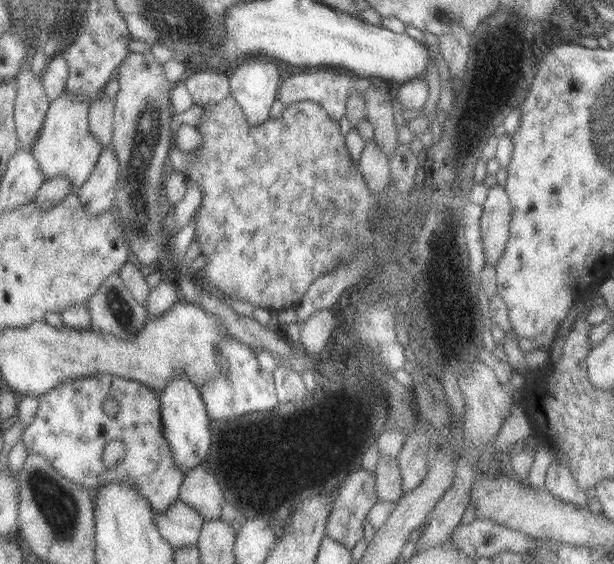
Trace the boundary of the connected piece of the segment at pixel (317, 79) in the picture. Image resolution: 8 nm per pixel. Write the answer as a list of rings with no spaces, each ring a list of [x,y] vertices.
[[[331,69],[326,71],[315,71],[315,73],[309,73],[306,70],[295,73],[287,77],[278,87],[276,99],[278,99],[282,105],[290,101],[312,101],[320,105],[327,116],[332,118],[333,121],[339,121],[341,117],[344,117],[345,111],[345,99],[351,91],[363,92],[373,82],[370,78],[354,77],[349,74],[337,74],[333,73]]]

